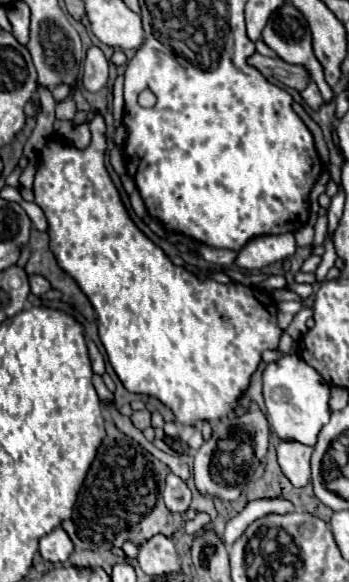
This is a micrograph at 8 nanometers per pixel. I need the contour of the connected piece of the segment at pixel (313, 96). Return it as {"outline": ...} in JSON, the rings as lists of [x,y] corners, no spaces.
{"outline":[[[311,82],[303,92],[301,92],[301,96],[303,96],[303,100],[313,108],[313,110],[319,110],[319,106],[321,106],[321,92],[319,92],[319,88],[317,88],[317,84],[315,82]]]}

